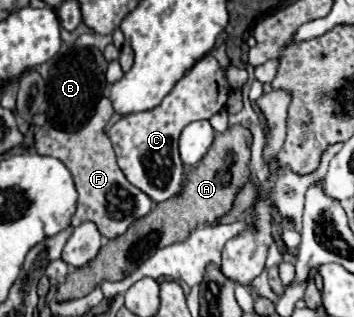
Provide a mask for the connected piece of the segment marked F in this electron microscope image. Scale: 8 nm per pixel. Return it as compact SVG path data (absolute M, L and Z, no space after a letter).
M102 97L96 105L94 115L90 117L90 121L84 127L80 127L78 131L68 133L68 131L56 129L52 123L46 123L44 127L38 127L34 131L36 153L50 155L50 157L64 161L64 165L68 167L68 171L74 177L74 185L78 191L78 205L76 205L76 213L74 213L72 221L80 221L80 223L84 223L88 219L94 221L98 231L106 239L116 239L130 227L132 221L142 219L154 207L150 197L144 195L134 185L130 185L128 179L124 177L124 173L120 171L120 167L116 165L112 143L104 133L104 127L108 123L108 119L112 117L112 113L114 113L114 109L112 109L110 99Z

